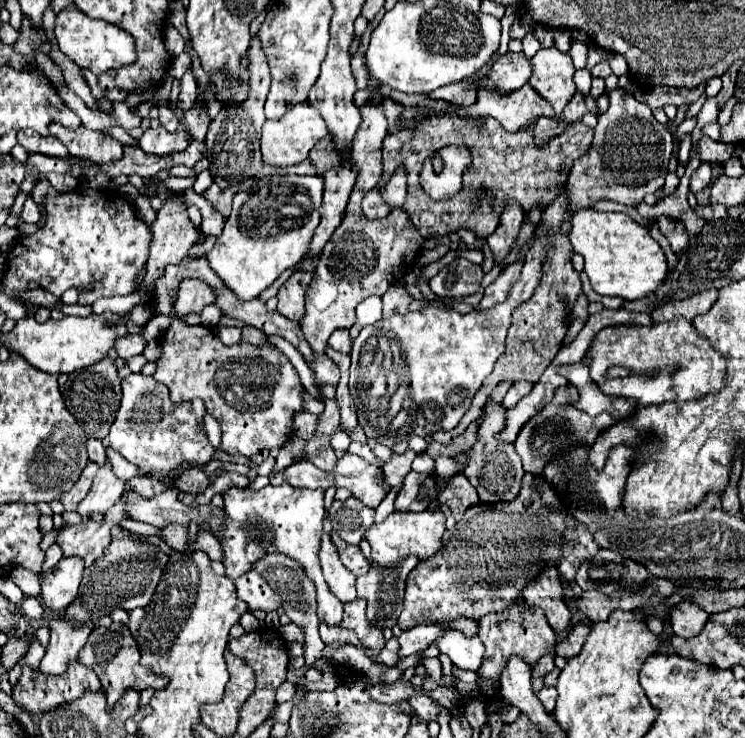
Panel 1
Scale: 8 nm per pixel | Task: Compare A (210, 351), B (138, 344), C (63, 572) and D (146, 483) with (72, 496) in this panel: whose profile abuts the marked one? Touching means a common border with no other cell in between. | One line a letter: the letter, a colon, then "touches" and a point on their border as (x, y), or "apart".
A: apart
B: apart
C: apart
D: apart

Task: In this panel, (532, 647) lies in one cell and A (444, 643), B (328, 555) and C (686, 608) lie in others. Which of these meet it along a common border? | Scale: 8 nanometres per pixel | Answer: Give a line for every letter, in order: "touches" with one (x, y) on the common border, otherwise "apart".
A: touches (483, 652)
B: apart
C: apart

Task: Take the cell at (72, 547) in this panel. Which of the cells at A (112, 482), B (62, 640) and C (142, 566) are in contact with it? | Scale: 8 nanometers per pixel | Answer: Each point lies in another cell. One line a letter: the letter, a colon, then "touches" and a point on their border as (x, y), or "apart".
A: touches (112, 506)
B: apart
C: touches (102, 554)

